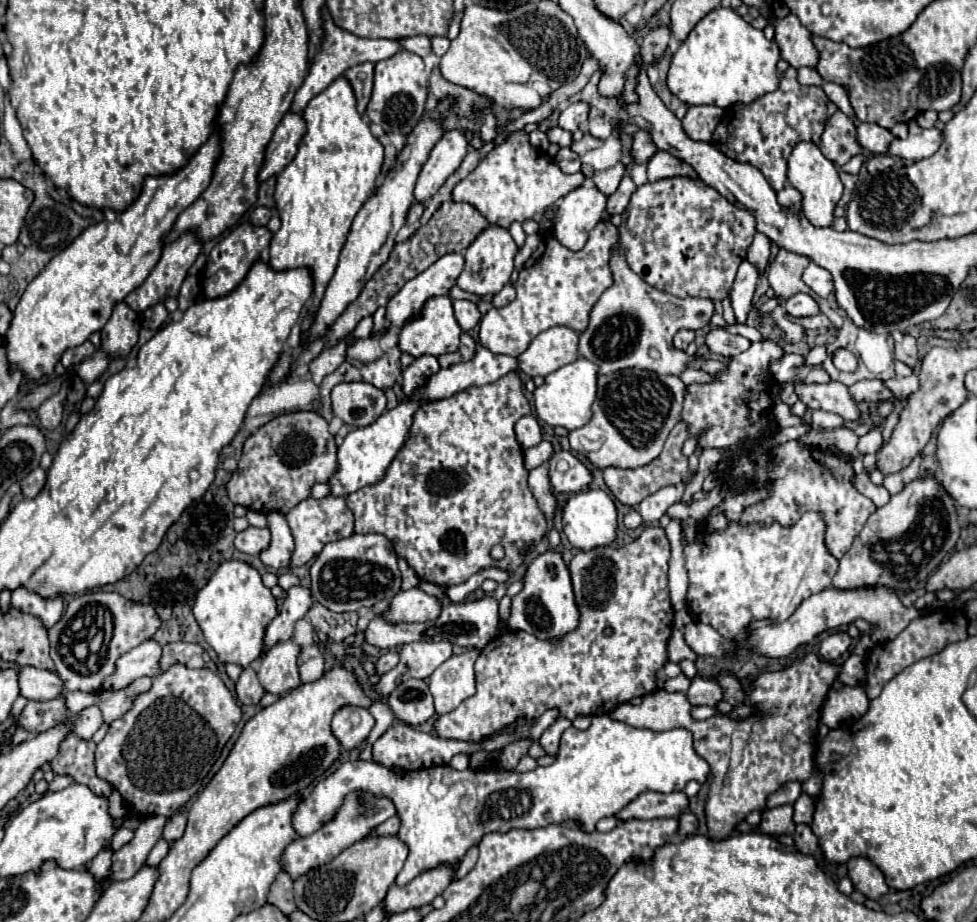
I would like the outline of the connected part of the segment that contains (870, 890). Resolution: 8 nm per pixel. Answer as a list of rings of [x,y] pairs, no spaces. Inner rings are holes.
[[[854,857],[848,861],[848,877],[852,879],[854,889],[860,891],[866,899],[878,901],[882,895],[888,893],[884,875],[864,857]]]

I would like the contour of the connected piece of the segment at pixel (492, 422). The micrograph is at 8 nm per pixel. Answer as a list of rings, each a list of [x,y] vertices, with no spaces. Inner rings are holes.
[[[510,371],[508,375],[500,377],[494,383],[482,385],[482,387],[470,387],[466,389],[466,393],[456,393],[454,397],[450,397],[450,401],[434,401],[434,405],[422,405],[416,409],[414,417],[412,417],[412,425],[410,425],[410,435],[404,441],[404,445],[400,447],[398,455],[394,457],[394,461],[388,465],[384,477],[374,483],[374,485],[366,485],[360,491],[354,491],[346,497],[346,505],[350,507],[350,511],[356,517],[356,533],[382,533],[384,537],[388,537],[394,545],[394,551],[398,557],[406,559],[408,565],[416,571],[416,575],[422,581],[430,581],[436,583],[440,587],[452,587],[452,585],[460,585],[464,581],[468,581],[468,577],[480,569],[486,567],[500,567],[500,569],[508,569],[508,571],[516,571],[522,561],[524,561],[524,549],[526,547],[536,547],[540,543],[540,539],[546,535],[548,527],[546,527],[546,519],[542,517],[542,513],[538,513],[538,505],[534,501],[534,495],[528,489],[528,471],[524,469],[524,455],[522,455],[522,447],[516,441],[516,433],[514,433],[514,425],[520,417],[530,415],[530,403],[522,393],[522,381],[518,371]],[[494,545],[502,545],[504,547],[504,557],[502,559],[492,559],[490,557],[490,549]]]

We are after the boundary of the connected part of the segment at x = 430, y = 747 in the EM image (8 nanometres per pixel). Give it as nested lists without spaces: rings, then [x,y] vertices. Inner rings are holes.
[[[548,709],[544,711],[544,715],[540,719],[536,719],[534,725],[522,725],[518,729],[514,729],[512,733],[504,733],[504,735],[498,735],[494,739],[488,739],[484,743],[466,743],[466,741],[446,741],[435,734],[422,733],[422,731],[414,730],[410,725],[406,723],[394,723],[374,745],[372,745],[372,761],[374,763],[380,763],[388,769],[394,769],[394,771],[410,771],[410,769],[422,769],[422,767],[430,767],[430,765],[443,765],[449,764],[450,759],[456,755],[456,753],[472,753],[472,751],[478,751],[478,749],[486,749],[486,751],[496,751],[496,749],[502,749],[506,743],[514,741],[514,739],[520,739],[520,737],[532,737],[532,739],[540,739],[540,735],[560,717],[558,709]]]

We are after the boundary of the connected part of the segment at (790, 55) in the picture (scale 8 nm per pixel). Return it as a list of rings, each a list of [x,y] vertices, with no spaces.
[[[792,13],[774,19],[776,29],[776,43],[780,47],[782,59],[786,59],[792,67],[816,67],[818,63],[818,51],[814,49],[814,43],[810,41],[810,31],[794,17]]]

